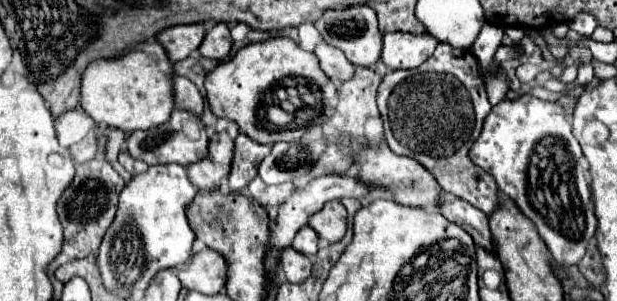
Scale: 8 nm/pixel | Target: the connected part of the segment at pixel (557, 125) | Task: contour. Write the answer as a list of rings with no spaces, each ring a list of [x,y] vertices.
[[[523,94],[515,100],[505,100],[493,106],[489,116],[485,118],[479,140],[471,146],[471,160],[493,174],[499,190],[511,196],[515,204],[521,208],[521,212],[535,222],[541,238],[547,242],[553,254],[553,260],[565,266],[577,264],[583,258],[587,250],[587,242],[593,238],[597,230],[591,192],[585,182],[583,170],[579,166],[579,158],[581,158],[581,146],[571,132],[571,124],[563,108],[557,102],[539,100],[531,94]]]

